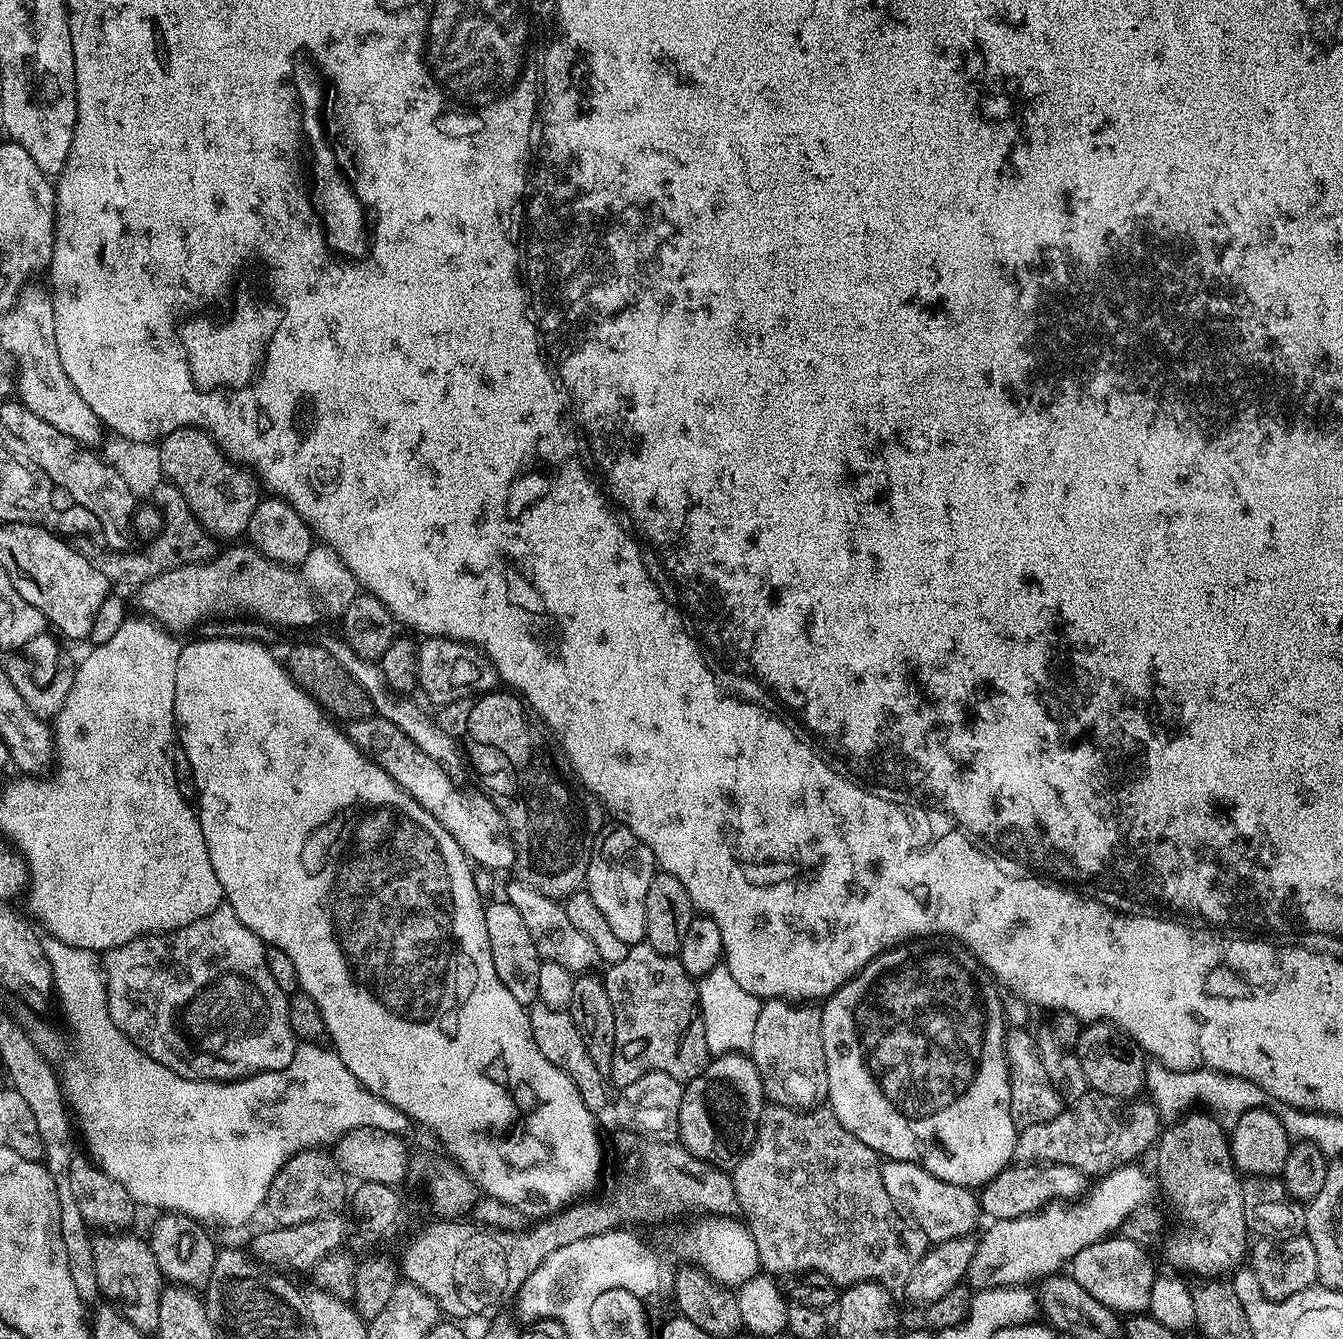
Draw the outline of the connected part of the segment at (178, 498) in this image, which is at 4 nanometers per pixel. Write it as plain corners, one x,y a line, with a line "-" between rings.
163,482
150,495
151,503
160,510
160,533
153,540
143,545
141,552
129,550
103,550
94,556
94,563
102,574
106,574
109,585
145,584
150,578
162,574
178,566
194,566
205,564
218,555
218,541
198,522
198,518
190,510
186,498
182,498
182,490
178,486

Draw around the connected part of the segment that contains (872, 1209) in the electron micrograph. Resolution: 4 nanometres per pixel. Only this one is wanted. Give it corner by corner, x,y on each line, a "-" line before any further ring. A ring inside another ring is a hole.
769,1103
756,1123
756,1137
730,1175
736,1208
754,1238
754,1246
758,1246
761,1269
773,1277
817,1272
826,1274
838,1286
870,1282
892,1290
895,1284
903,1286
908,1281
930,1247
924,1231
907,1219
886,1194
881,1157
866,1142
854,1138
838,1122
831,1107
797,1110

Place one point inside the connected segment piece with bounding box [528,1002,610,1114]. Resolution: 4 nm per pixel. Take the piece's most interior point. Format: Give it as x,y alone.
554,1030

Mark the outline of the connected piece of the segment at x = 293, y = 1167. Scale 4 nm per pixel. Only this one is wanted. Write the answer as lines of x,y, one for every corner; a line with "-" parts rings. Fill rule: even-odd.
308,1148
305,1152
299,1152
290,1157
282,1166
282,1170
276,1172
271,1186
269,1186
266,1212
273,1216
277,1225
301,1224
317,1220
323,1216
334,1216
341,1211
340,1207
345,1207
346,1201
350,1196
350,1184
346,1179
344,1171
336,1164
335,1155
319,1148

